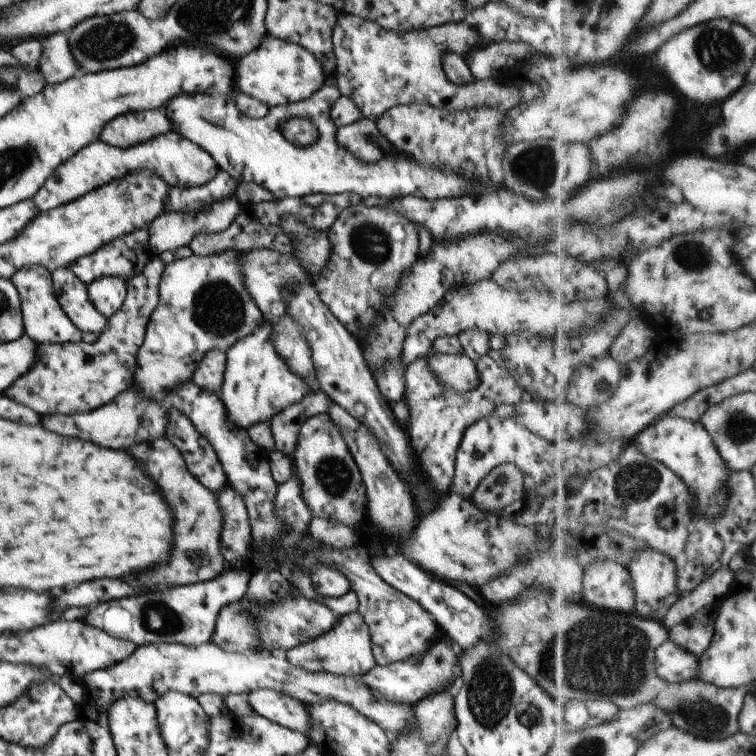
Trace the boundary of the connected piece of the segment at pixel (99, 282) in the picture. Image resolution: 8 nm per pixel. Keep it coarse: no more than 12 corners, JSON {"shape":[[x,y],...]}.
{"shape":[[101,277],[87,285],[94,307],[110,319],[123,308],[127,280]]}

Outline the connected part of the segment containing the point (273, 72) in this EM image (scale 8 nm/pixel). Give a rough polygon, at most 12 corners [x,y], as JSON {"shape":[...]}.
{"shape":[[267,33],[235,60],[235,92],[269,108],[325,78],[308,50]]}

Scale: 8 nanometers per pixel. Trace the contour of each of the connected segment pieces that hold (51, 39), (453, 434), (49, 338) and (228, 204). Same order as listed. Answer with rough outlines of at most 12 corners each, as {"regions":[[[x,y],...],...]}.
{"regions":[[[64,34],[48,36],[38,69],[47,84],[80,66]],[[494,354],[458,393],[419,357],[405,370],[405,427],[439,496],[451,492],[464,432],[525,393]],[[25,267],[11,279],[25,335],[34,343],[81,342],[60,307],[51,273]],[[234,194],[203,212],[162,213],[149,226],[152,253],[199,233],[224,231],[242,203]]]}

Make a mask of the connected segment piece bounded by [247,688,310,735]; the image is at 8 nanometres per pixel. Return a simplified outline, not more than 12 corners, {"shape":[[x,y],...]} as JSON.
{"shape":[[271,689],[247,694],[254,713],[307,735],[305,704]]}

